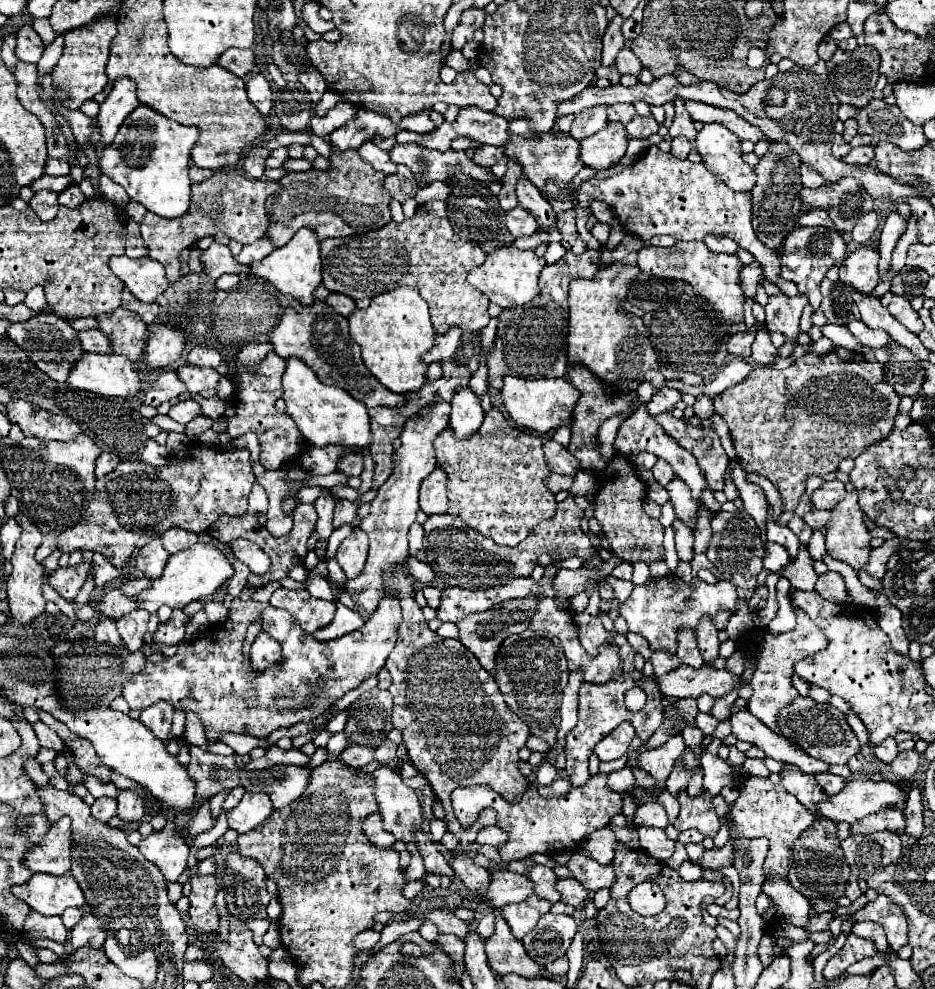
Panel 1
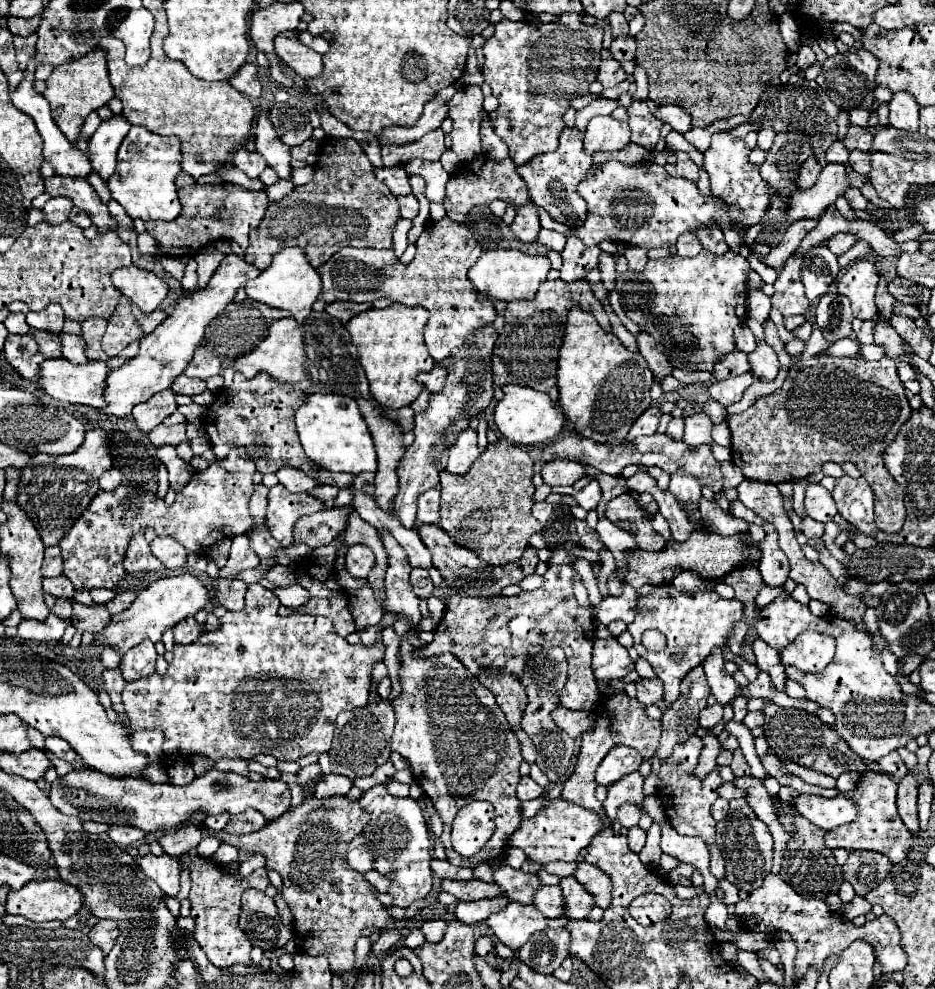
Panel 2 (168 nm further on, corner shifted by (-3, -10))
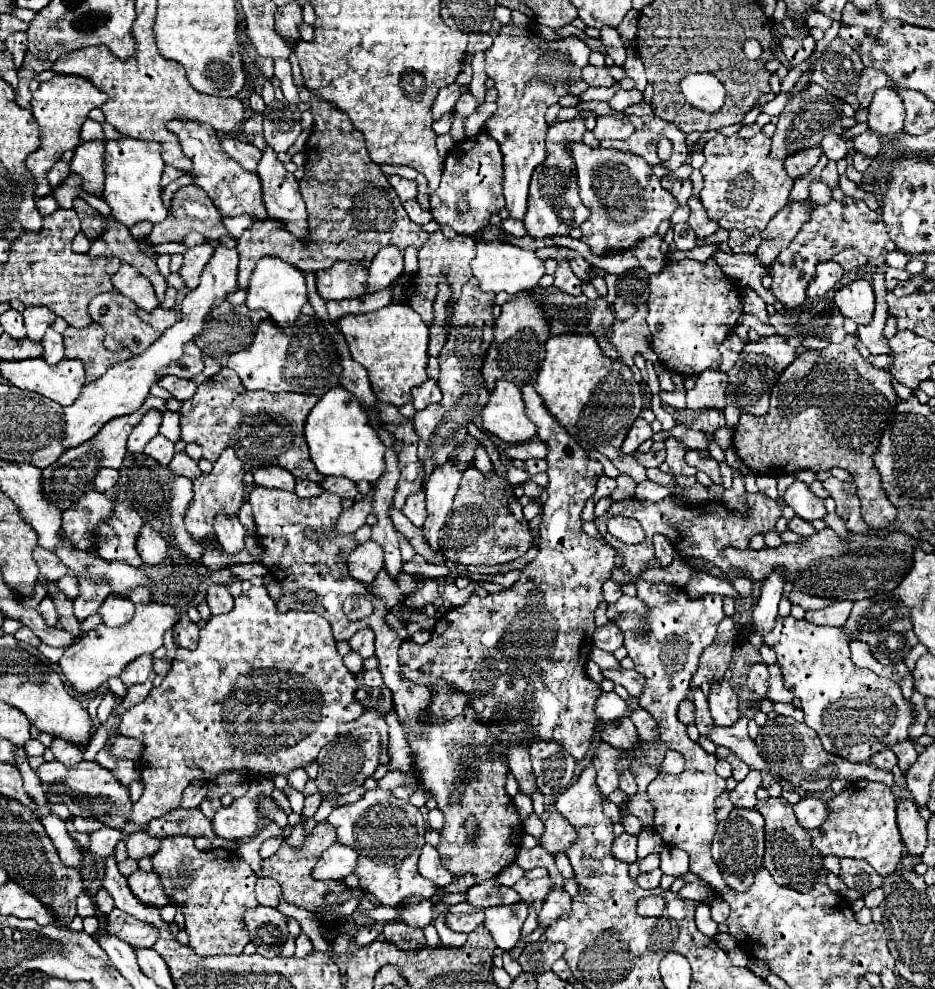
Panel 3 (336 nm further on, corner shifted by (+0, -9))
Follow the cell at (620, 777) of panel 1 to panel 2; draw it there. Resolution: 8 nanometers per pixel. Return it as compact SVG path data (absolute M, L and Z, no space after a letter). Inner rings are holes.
M623 803L617 811L617 821L625 829L631 829L633 825L637 825L639 817L641 817L641 811L639 811L639 805L635 805L635 803Z

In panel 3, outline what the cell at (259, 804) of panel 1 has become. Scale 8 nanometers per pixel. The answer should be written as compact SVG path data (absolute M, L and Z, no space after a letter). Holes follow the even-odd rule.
M271 779L251 782L248 794L234 800L230 806L222 806L212 822L212 830L220 838L250 838L258 830L258 800L260 796L270 796L274 790Z

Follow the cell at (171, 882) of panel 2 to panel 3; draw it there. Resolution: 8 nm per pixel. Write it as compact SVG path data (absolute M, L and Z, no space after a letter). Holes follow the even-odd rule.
M136 870L134 874L128 876L128 886L130 886L132 894L138 896L138 900L142 904L148 904L154 908L162 908L168 904L168 898L164 896L160 878L154 872Z

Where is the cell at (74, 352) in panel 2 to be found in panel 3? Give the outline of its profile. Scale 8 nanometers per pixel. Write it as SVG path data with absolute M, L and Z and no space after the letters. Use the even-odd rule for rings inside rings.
M48 328L40 344L44 348L44 356L42 358L48 360L48 364L56 364L56 362L64 360L64 342L62 342L62 336L58 332Z

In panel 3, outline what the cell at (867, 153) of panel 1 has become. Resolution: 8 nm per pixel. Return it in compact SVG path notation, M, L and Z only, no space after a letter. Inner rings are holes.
M792 202L784 206L766 226L766 230L760 232L762 242L756 250L756 260L762 266L770 266L772 260L780 254L782 248L790 244L790 240L796 236L796 232L802 228L802 224L810 216L808 202Z

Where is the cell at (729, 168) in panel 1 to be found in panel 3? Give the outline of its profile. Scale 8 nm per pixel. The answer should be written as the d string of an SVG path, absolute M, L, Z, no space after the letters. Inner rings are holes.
M716 134L704 144L706 164L702 166L704 188L700 200L708 212L708 218L718 222L722 230L746 230L750 226L764 230L768 220L784 208L794 180L784 172L784 164L768 158L770 136L756 134L752 138L740 138L738 134L724 138ZM736 196L748 196L748 200L736 200Z

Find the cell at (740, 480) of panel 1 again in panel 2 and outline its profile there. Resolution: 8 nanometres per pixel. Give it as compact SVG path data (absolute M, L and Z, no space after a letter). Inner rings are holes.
M765 523L763 529L765 529L765 539L759 543L759 549L761 549L759 571L767 585L783 585L789 575L789 561L777 545L775 527L771 523Z

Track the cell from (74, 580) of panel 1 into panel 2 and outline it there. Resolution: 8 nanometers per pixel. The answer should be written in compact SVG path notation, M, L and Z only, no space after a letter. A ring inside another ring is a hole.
M45 595L45 603L51 609L51 613L67 619L71 617L73 611L73 601L71 599L63 599L63 597L55 597L55 595Z

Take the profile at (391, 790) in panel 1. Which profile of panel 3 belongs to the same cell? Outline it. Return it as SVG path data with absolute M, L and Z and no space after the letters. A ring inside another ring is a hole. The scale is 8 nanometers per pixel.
M374 788L366 792L354 804L334 808L328 822L336 828L336 842L350 846L358 854L354 874L358 876L358 888L376 896L384 906L398 906L408 896L432 898L438 890L436 884L422 878L418 872L418 856L424 846L426 822L416 806L398 800L390 790Z

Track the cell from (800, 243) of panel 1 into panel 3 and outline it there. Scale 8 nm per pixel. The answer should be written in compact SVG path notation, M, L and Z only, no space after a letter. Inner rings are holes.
M822 262L816 268L814 280L808 286L808 298L824 298L844 276L844 270L836 262Z

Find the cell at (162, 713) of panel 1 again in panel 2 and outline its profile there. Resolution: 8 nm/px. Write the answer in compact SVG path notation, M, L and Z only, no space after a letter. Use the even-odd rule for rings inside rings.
M159 729L133 731L131 745L135 751L147 753L151 761L159 761L163 755L163 733L159 733Z

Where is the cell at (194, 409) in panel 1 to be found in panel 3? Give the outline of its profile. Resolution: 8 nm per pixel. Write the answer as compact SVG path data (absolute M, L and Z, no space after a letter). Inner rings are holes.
M158 434L158 436L154 436L146 444L144 454L150 456L150 458L154 458L156 462L160 462L162 466L168 466L170 460L172 460L172 456L174 456L174 444L168 438L164 438L162 434Z

